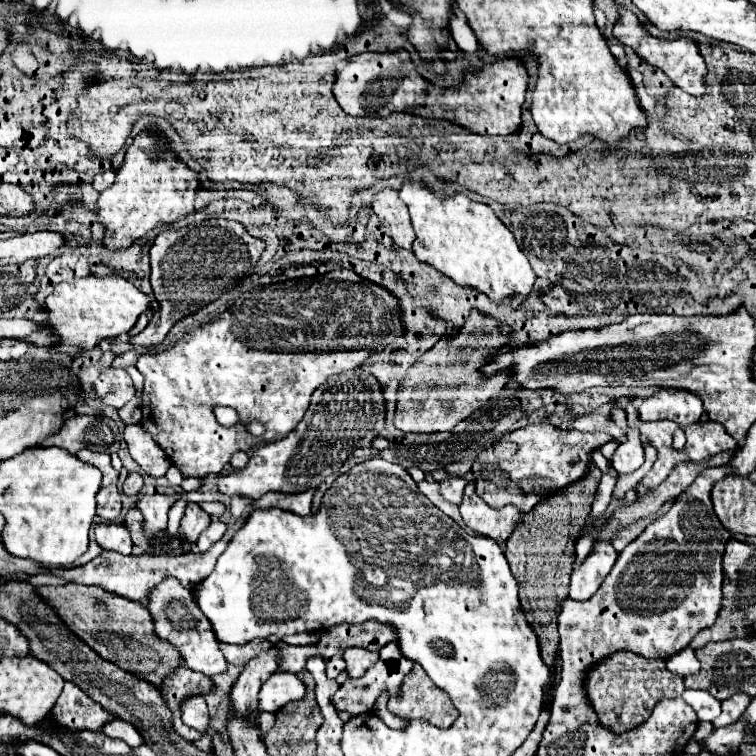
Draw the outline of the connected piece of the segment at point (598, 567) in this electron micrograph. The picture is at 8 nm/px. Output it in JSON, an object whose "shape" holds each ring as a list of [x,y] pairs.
{"shape":[[[611,544],[599,546],[599,550],[593,548],[593,552],[587,556],[587,560],[573,570],[570,576],[569,597],[573,600],[587,600],[597,592],[597,588],[603,584],[605,576],[611,572],[617,550]]]}

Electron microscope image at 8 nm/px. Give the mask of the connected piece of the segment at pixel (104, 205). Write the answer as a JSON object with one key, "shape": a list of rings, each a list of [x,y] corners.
{"shape":[[[143,130],[135,136],[133,144],[127,148],[125,160],[117,170],[115,182],[101,192],[97,200],[99,220],[105,224],[105,246],[121,248],[129,246],[133,240],[145,236],[151,228],[163,222],[173,222],[193,212],[195,190],[199,188],[197,172],[191,170],[173,150],[159,152],[161,146],[159,130]]]}

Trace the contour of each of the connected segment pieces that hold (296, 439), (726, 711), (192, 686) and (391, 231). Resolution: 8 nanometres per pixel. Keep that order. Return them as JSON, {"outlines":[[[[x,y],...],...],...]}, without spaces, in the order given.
{"outlines":[[[[361,368],[329,376],[313,396],[299,426],[285,438],[255,448],[243,470],[221,476],[221,492],[261,498],[269,490],[303,492],[317,488],[329,474],[335,474],[357,448],[371,448],[371,442],[385,430],[385,398],[377,378]]],[[[737,692],[733,694],[731,698],[723,700],[723,712],[721,716],[713,722],[715,728],[721,728],[721,726],[727,726],[731,722],[737,722],[741,718],[741,714],[745,712],[745,708],[751,704],[751,696],[749,694],[743,694],[743,692]]],[[[183,662],[159,686],[161,698],[165,700],[167,708],[173,712],[173,728],[175,728],[175,732],[179,736],[187,738],[189,742],[199,740],[201,734],[197,730],[191,730],[191,726],[187,726],[181,720],[181,706],[183,706],[183,702],[187,698],[205,696],[205,694],[209,694],[213,690],[215,690],[215,684],[213,684],[211,678],[207,678],[205,674],[193,672]]],[[[383,188],[373,196],[373,212],[379,216],[383,230],[393,238],[393,242],[401,248],[411,250],[411,242],[415,240],[415,232],[409,220],[407,206],[399,200],[393,188]]]]}

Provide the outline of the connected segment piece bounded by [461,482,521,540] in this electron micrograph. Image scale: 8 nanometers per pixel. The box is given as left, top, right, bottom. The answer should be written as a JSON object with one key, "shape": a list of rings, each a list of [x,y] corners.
{"shape":[[[469,482],[463,492],[461,516],[463,516],[463,522],[477,534],[489,536],[493,540],[507,540],[511,530],[519,522],[521,512],[517,512],[515,506],[505,506],[501,510],[487,506],[475,494],[475,484]]]}

